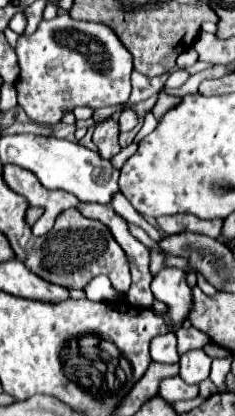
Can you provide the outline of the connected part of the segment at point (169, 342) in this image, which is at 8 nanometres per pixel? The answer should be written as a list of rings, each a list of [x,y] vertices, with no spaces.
[[[173,331],[151,339],[151,357],[153,357],[153,361],[159,361],[159,363],[177,363],[179,361]]]

